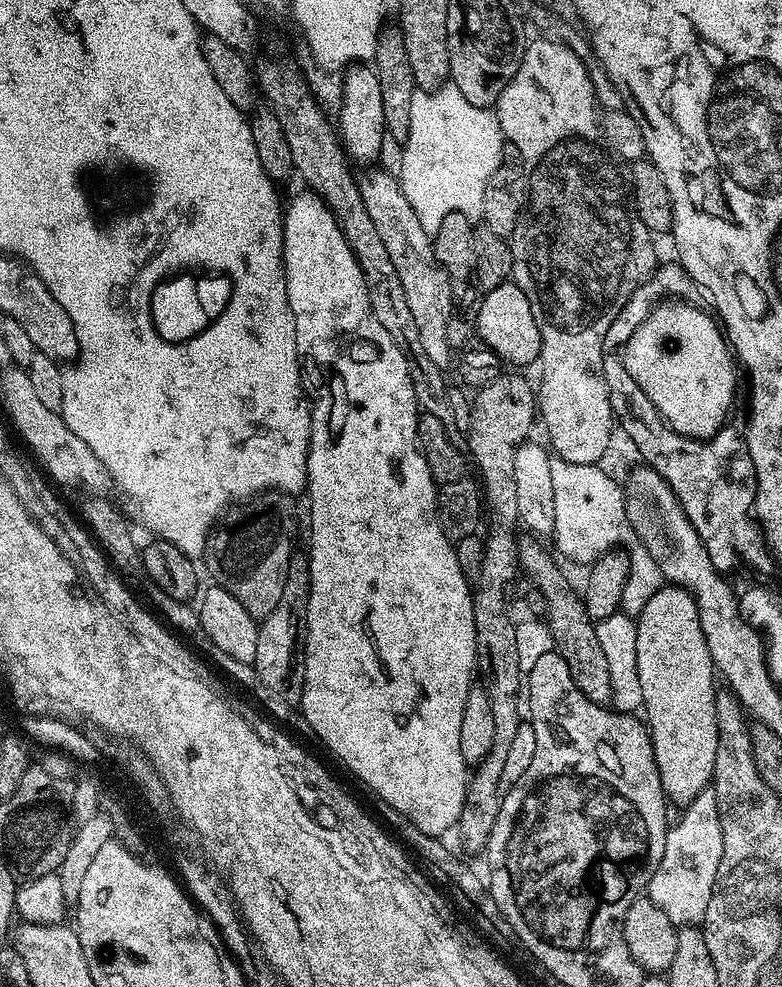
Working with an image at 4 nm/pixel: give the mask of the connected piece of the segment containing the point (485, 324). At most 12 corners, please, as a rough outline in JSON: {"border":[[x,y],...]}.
{"border":[[511,282],[484,292],[475,335],[505,365],[535,365],[542,334]]}

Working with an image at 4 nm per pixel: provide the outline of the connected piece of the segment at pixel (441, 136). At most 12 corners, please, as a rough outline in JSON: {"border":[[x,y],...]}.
{"border":[[451,82],[410,98],[400,189],[434,230],[483,217],[506,141]]}

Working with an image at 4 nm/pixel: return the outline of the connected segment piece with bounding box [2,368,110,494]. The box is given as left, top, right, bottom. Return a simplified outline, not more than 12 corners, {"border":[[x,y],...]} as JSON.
{"border":[[30,376],[2,378],[9,421],[49,476],[90,494],[108,471]]}

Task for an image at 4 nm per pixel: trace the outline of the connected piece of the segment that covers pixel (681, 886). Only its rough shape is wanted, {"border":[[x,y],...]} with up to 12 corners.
{"border":[[709,786],[666,834],[646,889],[677,926],[696,926],[722,862]]}

